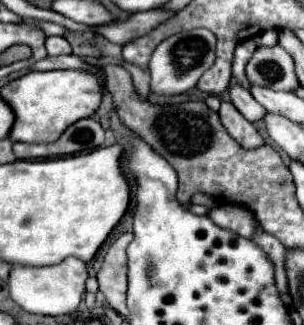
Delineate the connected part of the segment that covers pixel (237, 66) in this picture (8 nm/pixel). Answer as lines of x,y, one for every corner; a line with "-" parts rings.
246,39
239,42
234,51
232,75
244,89
250,89
250,83
246,77
245,68
256,48
252,39

